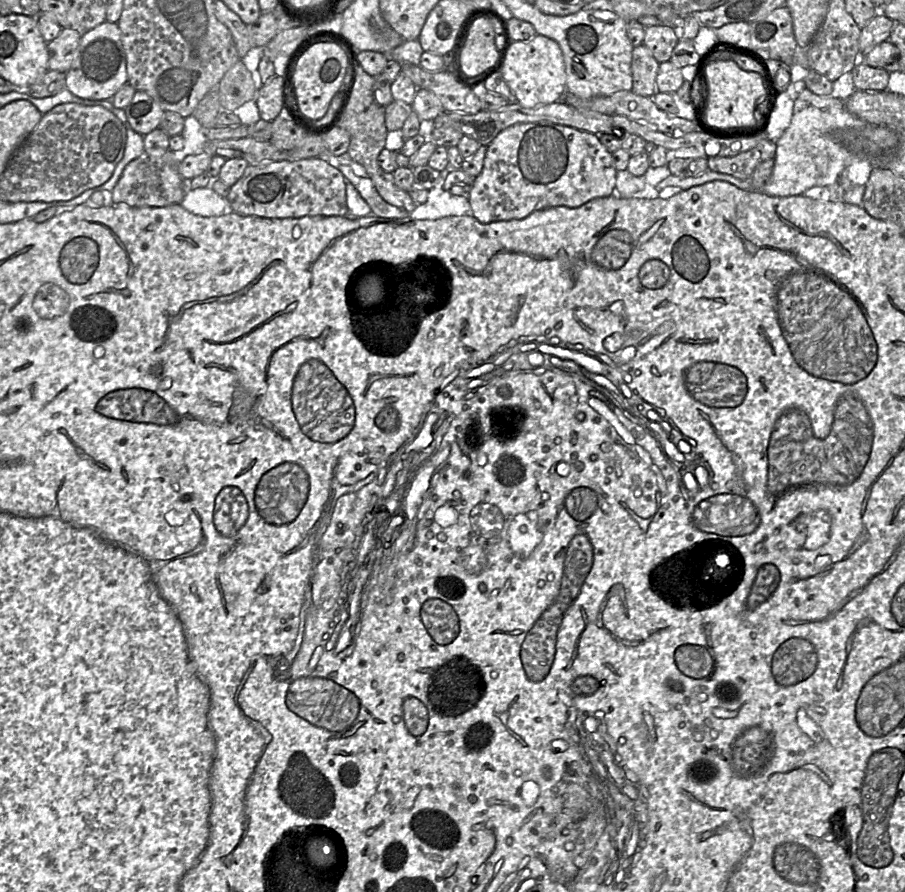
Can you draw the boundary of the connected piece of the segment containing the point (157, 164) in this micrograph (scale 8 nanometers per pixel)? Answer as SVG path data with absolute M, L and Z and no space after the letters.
M173 151L153 156L143 152L124 169L120 179L112 190L112 203L124 203L131 207L164 207L180 204L186 193L186 183L178 171L180 163L173 160Z

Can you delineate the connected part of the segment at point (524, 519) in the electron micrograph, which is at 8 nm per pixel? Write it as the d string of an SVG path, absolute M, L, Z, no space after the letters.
M519 515L512 520L508 541L513 552L519 557L529 557L541 539L542 533L531 517Z

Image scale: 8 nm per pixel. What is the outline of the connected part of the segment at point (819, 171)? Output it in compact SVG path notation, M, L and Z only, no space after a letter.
M805 88L801 91L801 93L799 94L799 96L797 97L797 99L794 102L793 114L792 114L792 118L791 118L791 122L790 122L789 126L786 128L786 130L783 132L783 134L775 141L776 142L776 155L775 155L775 162L774 162L773 172L772 172L771 178L768 180L768 182L765 184L765 186L761 190L753 190L751 185L749 185L748 183L746 183L746 182L744 182L744 181L742 181L738 178L735 178L732 175L724 174L724 173L718 173L718 172L715 172L715 171L712 171L712 170L709 170L709 169L704 174L701 174L701 175L696 176L696 177L678 177L676 175L670 174L669 176L667 176L665 179L660 181L656 185L656 190L658 192L660 192L661 190L666 188L667 186L678 186L682 190L686 190L686 189L689 189L689 188L691 188L693 186L696 186L696 185L701 185L701 184L704 184L704 183L707 183L707 182L710 182L710 181L714 181L714 180L720 180L720 181L726 181L726 182L728 182L732 185L735 185L736 187L738 187L740 189L749 190L749 191L761 191L761 192L763 192L767 195L770 195L770 196L784 197L784 196L802 195L807 190L809 190L810 188L834 184L838 180L838 178L840 177L838 185L843 189L843 201L845 201L847 203L850 203L850 204L853 204L853 205L861 206L862 202L863 202L863 195L864 195L865 185L853 184L848 179L842 177L842 172L852 161L857 160L857 159L866 159L866 158L859 158L856 154L854 154L852 151L850 151L847 148L847 146L841 142L841 135L842 135L843 131L849 131L851 129L854 129L855 127L864 126L865 124L870 124L870 123L867 123L867 122L863 121L862 119L856 117L855 115L853 115L852 113L850 113L845 107L844 100L841 100L839 98L835 98L835 97L832 97L832 96L819 96L819 95L816 95L813 92L811 92L809 89Z

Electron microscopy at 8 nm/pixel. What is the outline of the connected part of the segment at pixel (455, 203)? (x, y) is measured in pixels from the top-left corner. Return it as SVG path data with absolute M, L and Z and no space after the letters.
M441 186L428 191L427 201L410 213L414 219L435 220L446 216L461 216L470 214L469 199L463 196L452 195Z

